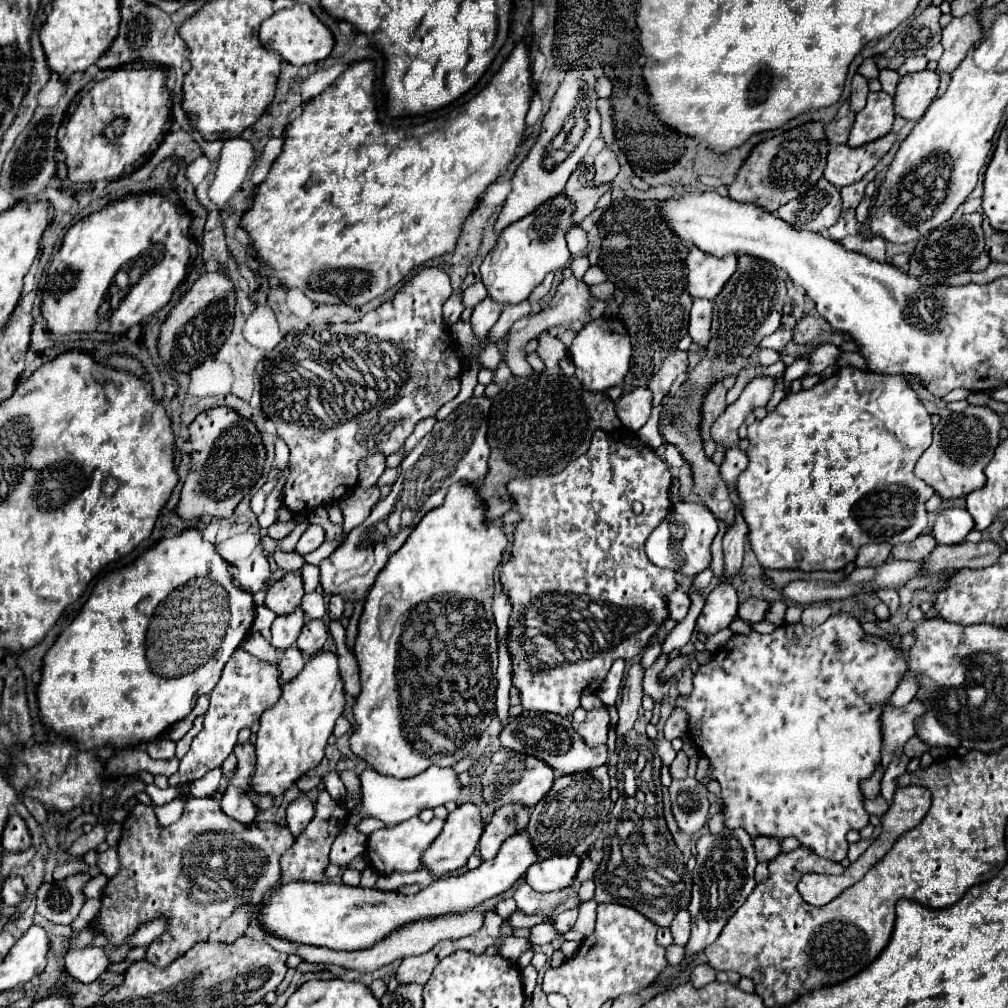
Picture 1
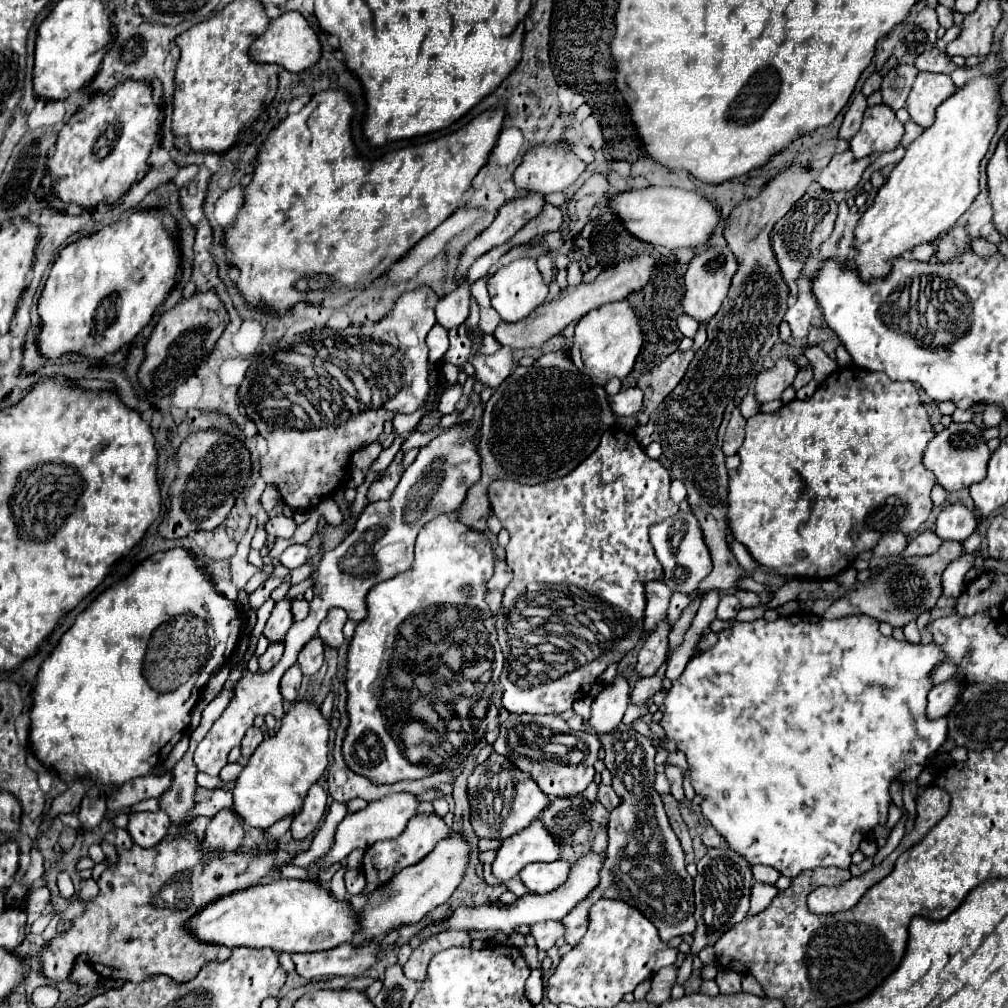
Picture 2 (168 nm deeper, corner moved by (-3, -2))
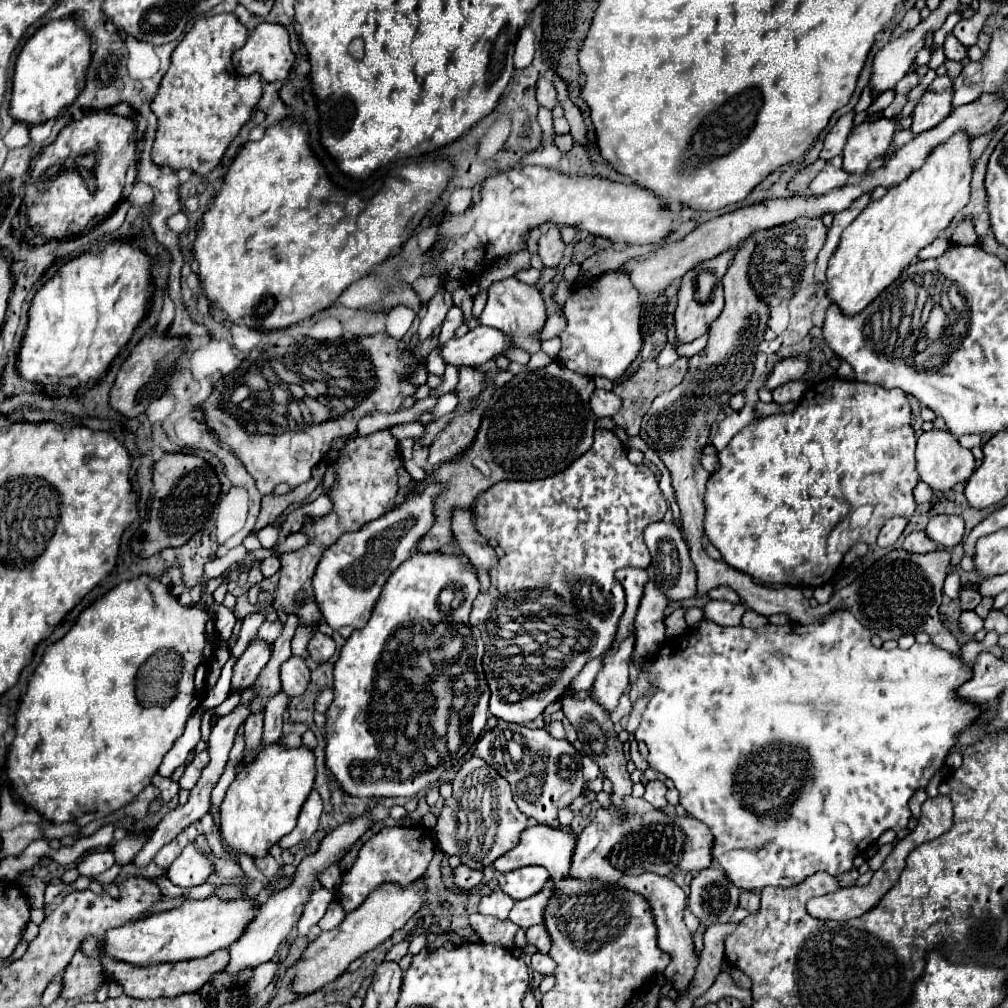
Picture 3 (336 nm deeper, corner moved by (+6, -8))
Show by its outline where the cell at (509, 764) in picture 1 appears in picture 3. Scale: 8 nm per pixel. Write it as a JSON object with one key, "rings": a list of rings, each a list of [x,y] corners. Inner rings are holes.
{"rings":[[[470,757],[460,767],[452,779],[452,787],[454,801],[444,801],[434,827],[434,841],[444,853],[458,855],[462,865],[484,869],[518,843],[520,833],[528,827],[528,817],[520,813],[512,801],[508,781],[502,779],[498,771],[484,763],[480,757]]]}

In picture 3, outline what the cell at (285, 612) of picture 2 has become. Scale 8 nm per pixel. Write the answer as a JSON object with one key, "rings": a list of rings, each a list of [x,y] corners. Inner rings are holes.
{"rings":[[[252,643],[234,665],[230,693],[250,689],[254,685],[254,681],[258,679],[262,667],[268,663],[268,659],[270,659],[268,645],[266,643]]]}

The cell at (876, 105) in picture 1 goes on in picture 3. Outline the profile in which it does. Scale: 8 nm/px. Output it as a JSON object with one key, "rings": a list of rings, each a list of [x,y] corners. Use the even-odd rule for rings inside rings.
{"rings":[[[884,117],[876,121],[864,121],[862,125],[854,127],[844,145],[842,169],[846,173],[864,173],[872,159],[888,153],[894,129],[896,123]]]}

